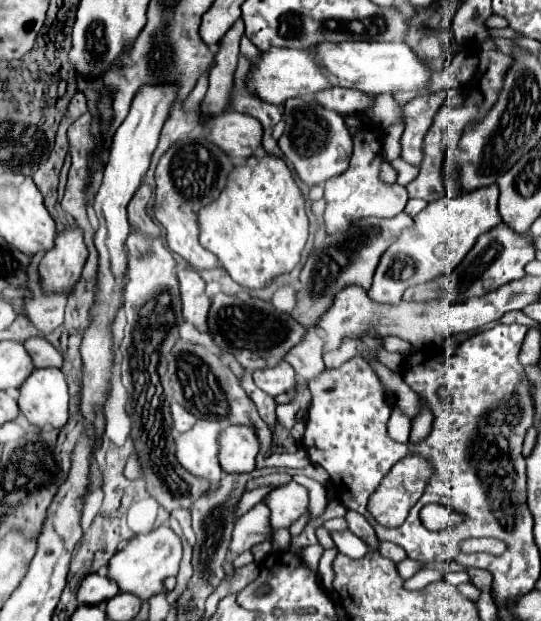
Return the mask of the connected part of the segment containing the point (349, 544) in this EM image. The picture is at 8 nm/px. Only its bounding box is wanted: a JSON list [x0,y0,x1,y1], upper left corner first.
[330,529,368,559]

